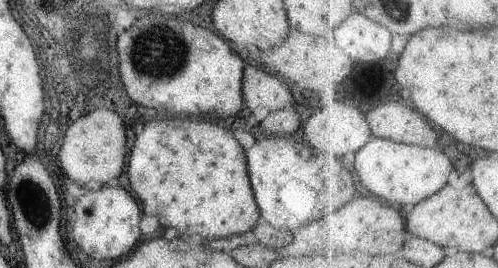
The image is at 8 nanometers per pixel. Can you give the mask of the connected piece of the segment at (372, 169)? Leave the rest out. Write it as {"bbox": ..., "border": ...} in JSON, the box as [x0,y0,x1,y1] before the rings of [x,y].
{"bbox":[351,137,454,206],"border":[[[374,137],[355,157],[351,160],[354,172],[359,176],[362,190],[385,200],[395,206],[416,206],[431,196],[436,196],[450,182],[450,174],[454,172],[452,158],[434,148],[424,148],[422,145],[409,145],[406,143],[394,142],[382,137]]]}

